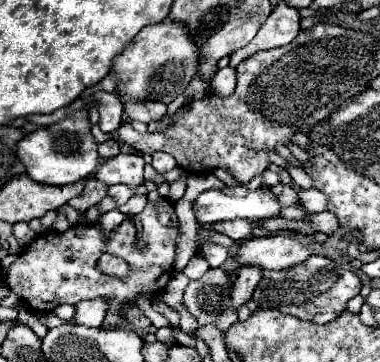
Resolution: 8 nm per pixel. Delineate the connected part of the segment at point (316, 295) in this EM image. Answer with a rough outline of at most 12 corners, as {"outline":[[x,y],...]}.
{"outline":[[326,256],[264,270],[260,308],[328,324],[360,278]]}

